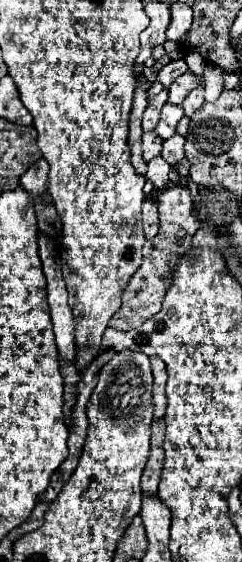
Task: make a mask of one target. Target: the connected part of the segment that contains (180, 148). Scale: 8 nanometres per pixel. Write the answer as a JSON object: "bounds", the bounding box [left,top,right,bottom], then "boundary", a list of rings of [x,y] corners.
{"bounds":[160,135,186,167],"boundary":[[[172,135],[170,139],[166,139],[164,141],[164,145],[162,145],[162,153],[160,153],[172,167],[176,167],[184,157],[186,157],[186,153],[184,153],[184,137],[182,135]]]}

